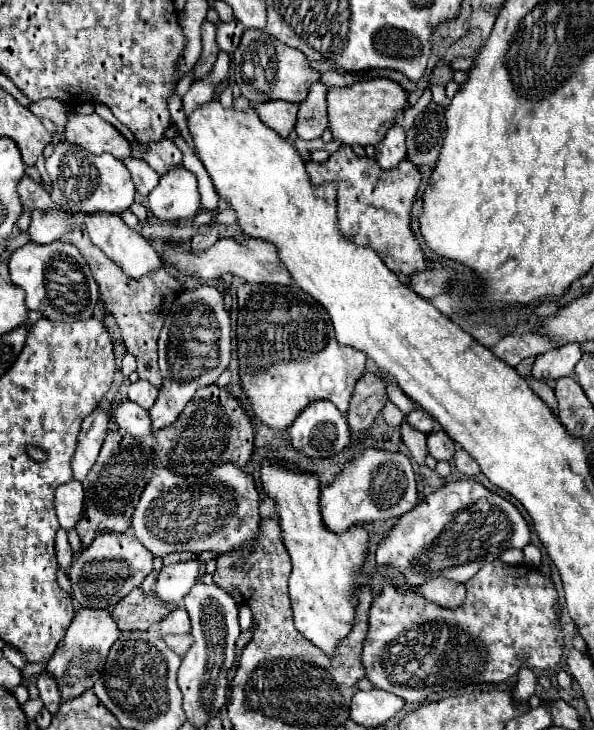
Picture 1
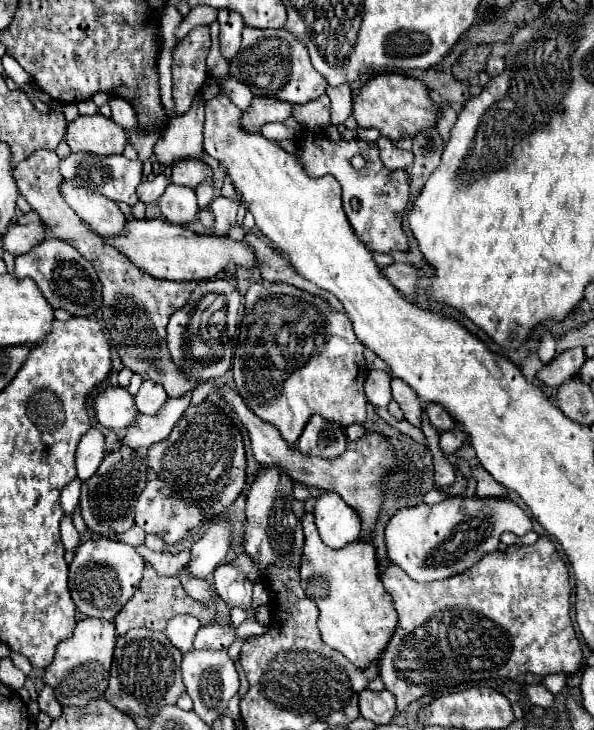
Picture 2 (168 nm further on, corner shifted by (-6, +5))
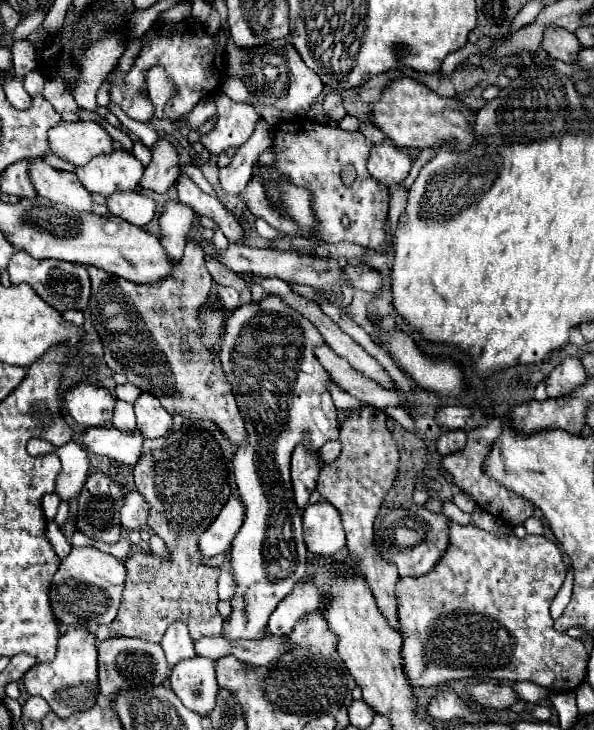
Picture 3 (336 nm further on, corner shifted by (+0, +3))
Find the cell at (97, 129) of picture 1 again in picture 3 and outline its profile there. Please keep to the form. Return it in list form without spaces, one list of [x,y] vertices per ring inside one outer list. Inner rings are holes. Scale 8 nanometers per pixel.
[[[60,122],[48,130],[48,148],[60,160],[84,166],[98,154],[112,154],[112,138],[96,122]]]

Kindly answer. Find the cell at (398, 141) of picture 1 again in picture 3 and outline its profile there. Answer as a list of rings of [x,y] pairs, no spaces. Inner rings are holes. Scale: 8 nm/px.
[[[388,138],[382,144],[374,144],[368,156],[368,172],[384,186],[402,182],[410,172],[410,164],[410,156]]]

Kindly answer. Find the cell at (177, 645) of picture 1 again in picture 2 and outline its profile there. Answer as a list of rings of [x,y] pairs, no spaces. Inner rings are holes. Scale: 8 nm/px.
[[[218,624],[202,626],[194,638],[194,648],[222,650],[234,642],[234,628],[222,628]]]

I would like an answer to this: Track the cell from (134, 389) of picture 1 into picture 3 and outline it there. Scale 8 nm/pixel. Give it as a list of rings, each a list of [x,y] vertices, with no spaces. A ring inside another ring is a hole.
[[[140,394],[134,408],[138,430],[144,434],[144,438],[162,438],[172,430],[172,414],[168,414],[168,410],[164,410],[158,398],[152,398],[152,394]]]

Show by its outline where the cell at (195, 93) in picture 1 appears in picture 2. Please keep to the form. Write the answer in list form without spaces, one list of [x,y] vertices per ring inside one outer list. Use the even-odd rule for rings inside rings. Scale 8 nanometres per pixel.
[[[198,94],[190,110],[182,116],[170,118],[164,136],[158,140],[154,154],[160,164],[172,164],[186,156],[200,156],[204,128],[204,98]]]

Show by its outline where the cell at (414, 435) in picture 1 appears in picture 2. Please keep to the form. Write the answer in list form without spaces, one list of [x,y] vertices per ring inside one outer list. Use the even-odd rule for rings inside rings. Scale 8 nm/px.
[[[392,378],[392,396],[400,404],[404,418],[412,426],[422,428],[422,406],[420,406],[420,398],[416,396],[416,392],[410,386],[402,384],[402,380]]]

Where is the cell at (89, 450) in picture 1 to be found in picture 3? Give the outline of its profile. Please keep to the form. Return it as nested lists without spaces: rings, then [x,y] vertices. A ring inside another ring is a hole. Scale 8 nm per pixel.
[[[68,442],[66,446],[58,448],[56,454],[60,456],[62,470],[60,470],[60,476],[56,478],[56,490],[54,492],[62,500],[70,500],[82,490],[82,486],[86,482],[88,468],[90,468],[88,452],[80,444]]]

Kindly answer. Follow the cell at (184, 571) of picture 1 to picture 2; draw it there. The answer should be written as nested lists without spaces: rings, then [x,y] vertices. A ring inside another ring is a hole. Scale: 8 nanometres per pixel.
[[[226,520],[214,522],[200,540],[192,542],[190,562],[184,566],[184,570],[196,578],[208,578],[214,568],[226,560],[230,550],[230,534],[232,526]]]

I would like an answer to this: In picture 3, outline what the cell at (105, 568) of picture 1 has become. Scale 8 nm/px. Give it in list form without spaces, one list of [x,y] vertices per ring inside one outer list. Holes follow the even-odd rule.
[[[94,546],[72,548],[66,558],[62,558],[58,572],[52,578],[50,586],[50,606],[60,624],[84,626],[88,622],[110,624],[116,618],[120,598],[124,592],[126,568],[120,560],[110,554],[100,552]]]

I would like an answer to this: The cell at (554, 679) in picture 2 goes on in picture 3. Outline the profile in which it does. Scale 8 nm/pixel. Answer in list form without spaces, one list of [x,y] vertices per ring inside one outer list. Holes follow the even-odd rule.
[[[516,682],[512,688],[514,688],[514,692],[518,694],[520,700],[532,702],[532,704],[542,702],[548,696],[548,690],[544,690],[542,686],[536,686],[532,682]]]

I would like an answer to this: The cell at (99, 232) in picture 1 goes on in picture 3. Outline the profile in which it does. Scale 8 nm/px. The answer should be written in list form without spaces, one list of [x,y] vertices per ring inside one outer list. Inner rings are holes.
[[[36,158],[28,166],[28,176],[38,196],[48,198],[50,202],[56,202],[56,204],[64,204],[78,212],[92,210],[92,196],[80,184],[74,172],[56,170],[50,164],[46,164],[44,158]]]

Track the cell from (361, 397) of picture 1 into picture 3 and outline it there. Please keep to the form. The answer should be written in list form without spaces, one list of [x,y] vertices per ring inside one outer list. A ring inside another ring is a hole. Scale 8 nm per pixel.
[[[330,440],[330,442],[326,442],[326,444],[318,450],[318,458],[320,458],[320,462],[324,462],[324,464],[334,462],[334,460],[338,458],[338,454],[340,454],[340,448],[342,448],[342,444],[340,444],[338,440]]]

